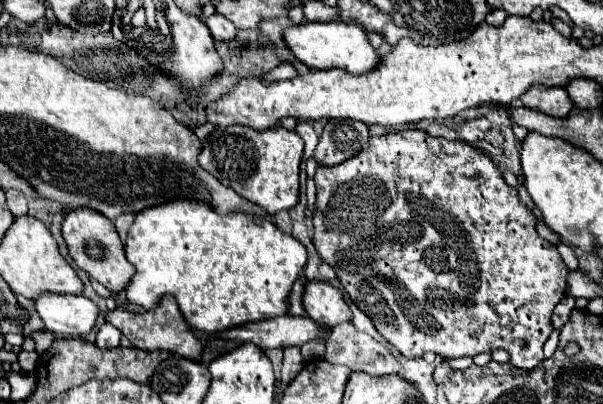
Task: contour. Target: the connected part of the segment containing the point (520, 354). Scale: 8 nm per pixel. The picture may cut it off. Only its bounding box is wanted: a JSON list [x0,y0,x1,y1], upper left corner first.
[313,130,569,370]

